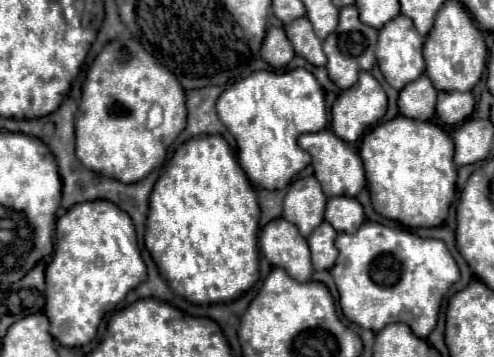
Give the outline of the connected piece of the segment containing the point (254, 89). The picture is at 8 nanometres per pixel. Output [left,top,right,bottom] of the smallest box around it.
[216,69,328,189]

